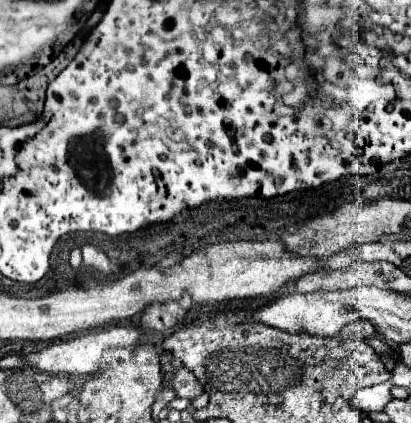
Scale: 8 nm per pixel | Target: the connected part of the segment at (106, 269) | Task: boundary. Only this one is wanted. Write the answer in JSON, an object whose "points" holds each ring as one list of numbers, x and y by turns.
{"points":[[83,245,81,251,83,251,83,265,85,267,89,267,89,269,101,273,101,275,111,275,113,273,111,263,109,263,109,259,103,251,99,251,93,245]]}

